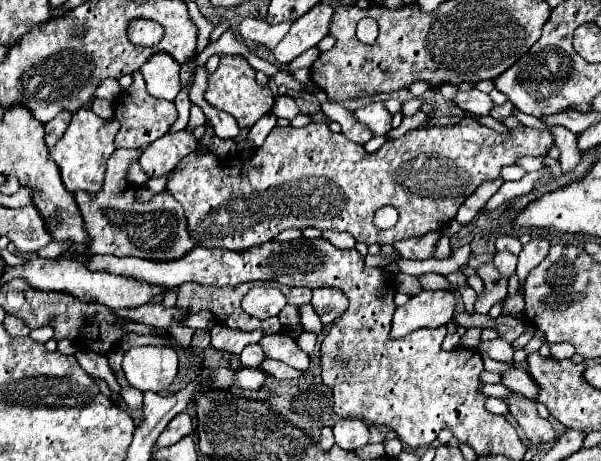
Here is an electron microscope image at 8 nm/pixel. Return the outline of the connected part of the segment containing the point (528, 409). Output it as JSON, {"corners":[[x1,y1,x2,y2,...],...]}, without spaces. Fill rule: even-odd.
{"corners":[[515,392,505,396,503,400,507,402,511,416,517,420,517,424,523,428,523,432,533,444,545,444,553,440,553,426,549,420,543,420,539,416,535,400,523,398]]}

